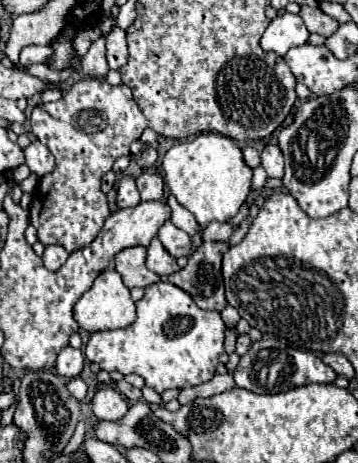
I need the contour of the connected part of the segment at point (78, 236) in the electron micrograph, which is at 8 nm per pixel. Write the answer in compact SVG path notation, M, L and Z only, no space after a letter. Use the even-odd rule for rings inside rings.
M85 79L75 83L69 91L63 93L63 97L55 103L43 103L33 109L31 115L31 131L33 135L49 147L49 151L55 157L55 169L43 177L39 177L39 183L33 191L31 211L29 219L37 229L39 241L43 245L63 245L65 251L73 253L85 245L89 245L105 219L111 215L107 195L101 191L101 177L113 167L117 157L129 155L129 145L141 137L141 133L147 127L147 119L137 107L133 93L127 85L109 85L105 79Z

